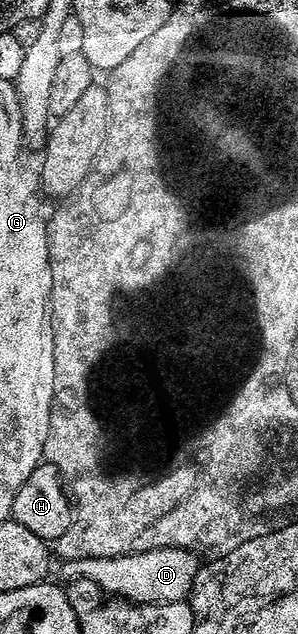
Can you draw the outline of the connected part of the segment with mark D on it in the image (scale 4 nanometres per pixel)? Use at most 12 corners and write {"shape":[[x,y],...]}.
{"shape":[[187,548],[76,561],[80,579],[140,604],[188,597]]}

